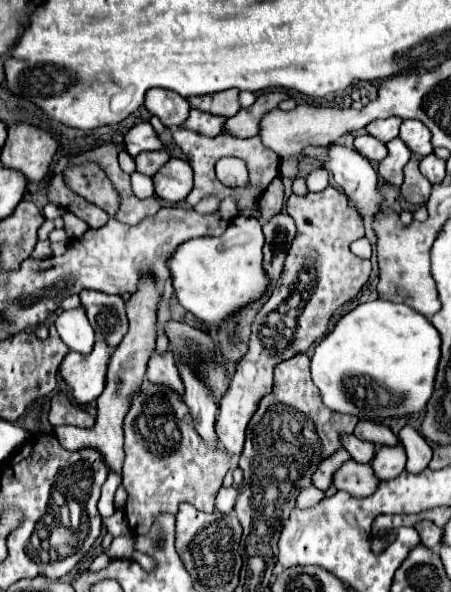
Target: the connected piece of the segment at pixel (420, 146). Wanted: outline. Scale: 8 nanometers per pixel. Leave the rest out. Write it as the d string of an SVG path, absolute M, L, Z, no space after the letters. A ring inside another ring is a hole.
M404 120L400 126L400 138L412 150L414 156L424 158L432 154L430 130L420 120Z

